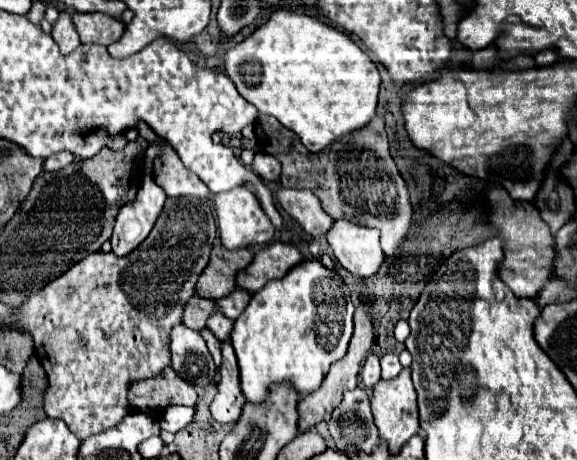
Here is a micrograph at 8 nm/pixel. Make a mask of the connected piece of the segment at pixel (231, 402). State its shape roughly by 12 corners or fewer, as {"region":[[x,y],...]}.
{"region":[[229,338],[221,342],[219,392],[211,402],[217,422],[243,410],[239,368]]}

